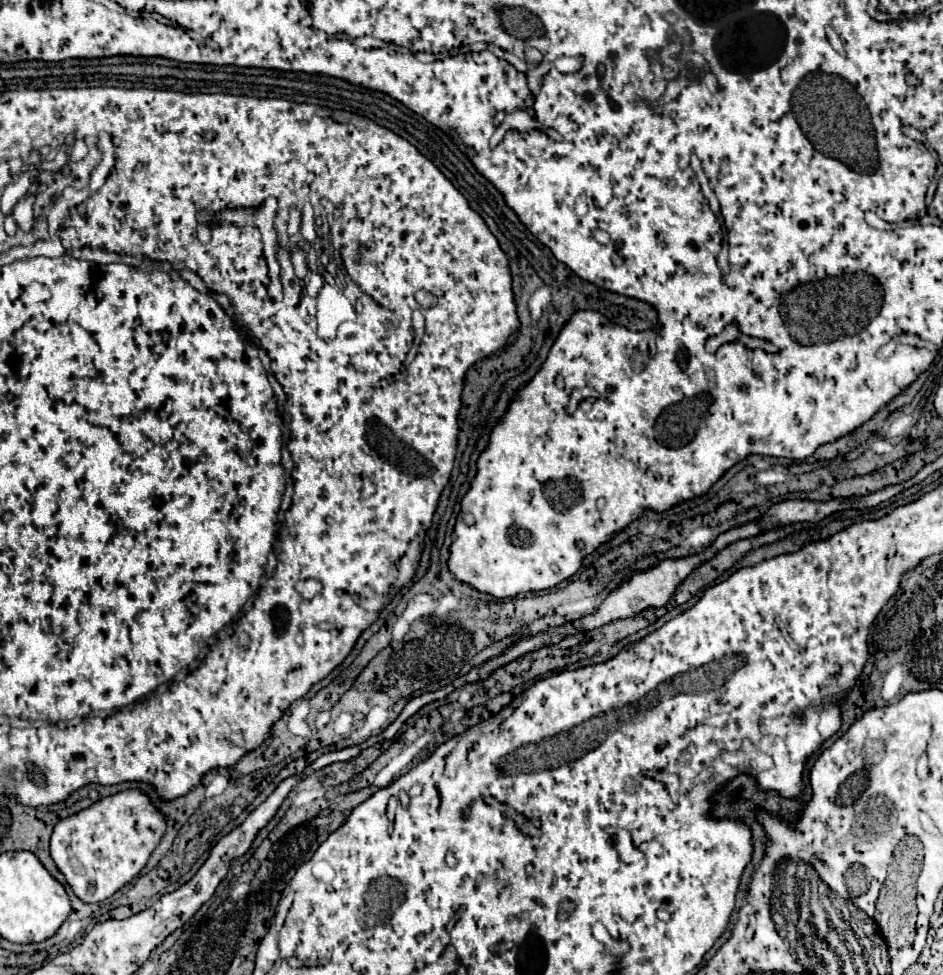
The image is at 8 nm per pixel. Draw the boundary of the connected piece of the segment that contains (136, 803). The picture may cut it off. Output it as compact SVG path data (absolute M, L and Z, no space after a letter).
M126 790L102 798L82 810L82 816L70 816L58 822L50 838L50 856L82 902L104 902L114 892L130 884L146 866L164 830L164 816L152 806L150 798L140 790Z

